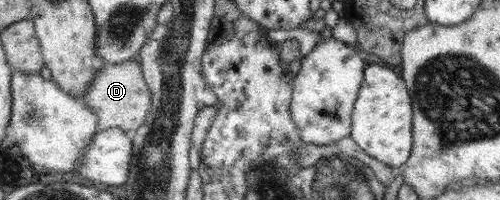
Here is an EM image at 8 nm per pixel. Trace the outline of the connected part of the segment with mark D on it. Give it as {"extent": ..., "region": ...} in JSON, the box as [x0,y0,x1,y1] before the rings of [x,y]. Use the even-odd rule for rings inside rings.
{"extent":[81,60,152,134],"region":[[[129,60],[118,64],[105,64],[96,75],[92,86],[81,99],[100,119],[98,131],[109,128],[121,128],[128,134],[145,126],[152,111],[152,91],[144,78],[142,65]]]}

